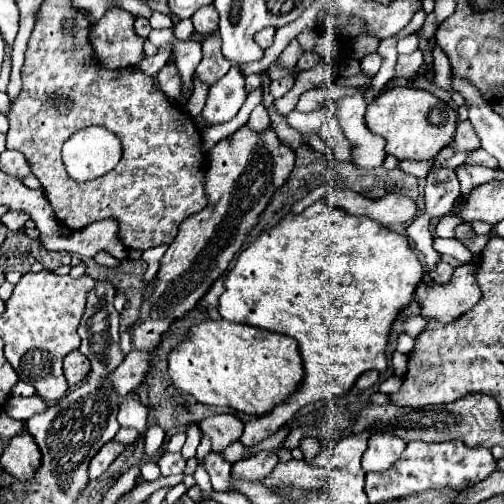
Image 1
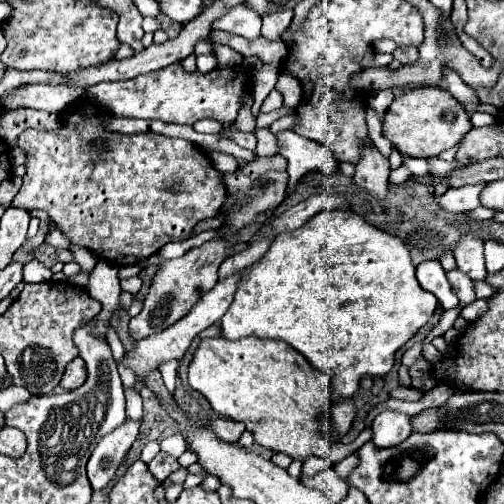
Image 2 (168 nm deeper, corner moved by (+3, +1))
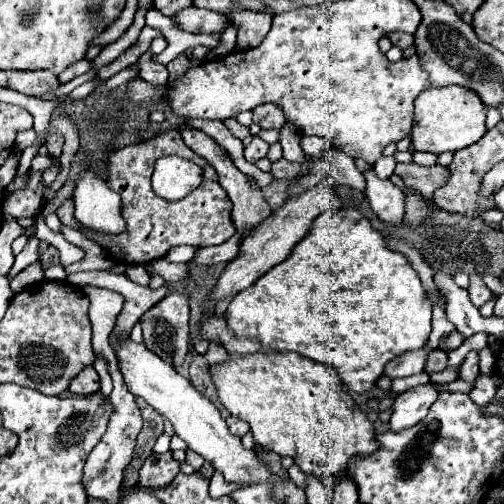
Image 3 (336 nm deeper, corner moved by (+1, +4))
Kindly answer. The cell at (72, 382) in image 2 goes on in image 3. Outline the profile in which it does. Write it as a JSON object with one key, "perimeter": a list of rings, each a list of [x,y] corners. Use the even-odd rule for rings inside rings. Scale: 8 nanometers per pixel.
{"perimeter":[[[86,365],[70,383],[70,391],[76,395],[90,395],[96,393],[98,389],[100,389],[100,381],[92,365]]]}

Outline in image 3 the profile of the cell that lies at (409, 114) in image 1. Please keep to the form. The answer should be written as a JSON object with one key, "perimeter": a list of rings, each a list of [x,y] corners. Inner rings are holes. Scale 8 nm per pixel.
{"perimeter":[[[458,85],[448,87],[430,87],[422,91],[414,101],[414,125],[410,131],[412,149],[414,151],[430,151],[430,153],[444,153],[444,151],[458,151],[472,143],[476,143],[486,131],[486,107],[472,93],[470,89],[460,89]]]}

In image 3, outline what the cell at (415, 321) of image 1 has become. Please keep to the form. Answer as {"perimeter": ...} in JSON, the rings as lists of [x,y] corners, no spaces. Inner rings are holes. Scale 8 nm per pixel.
{"perimeter":[[[442,349],[430,351],[428,353],[428,361],[426,361],[426,373],[432,375],[432,373],[438,373],[438,371],[446,369],[446,361],[448,361],[446,351],[442,351]]]}

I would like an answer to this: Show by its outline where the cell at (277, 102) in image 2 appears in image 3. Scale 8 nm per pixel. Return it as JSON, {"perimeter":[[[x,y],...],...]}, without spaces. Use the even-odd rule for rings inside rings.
{"perimeter":[[[266,103],[254,109],[254,123],[258,123],[262,129],[280,129],[284,121],[286,117],[278,105]]]}

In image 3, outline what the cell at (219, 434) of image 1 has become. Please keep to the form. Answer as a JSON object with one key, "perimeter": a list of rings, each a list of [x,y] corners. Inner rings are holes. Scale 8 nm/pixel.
{"perimeter":[[[228,417],[226,419],[226,423],[228,423],[228,427],[230,427],[230,431],[234,433],[234,435],[246,435],[248,431],[250,431],[250,425],[246,423],[246,421],[240,421],[240,419],[236,419],[236,417]]]}

